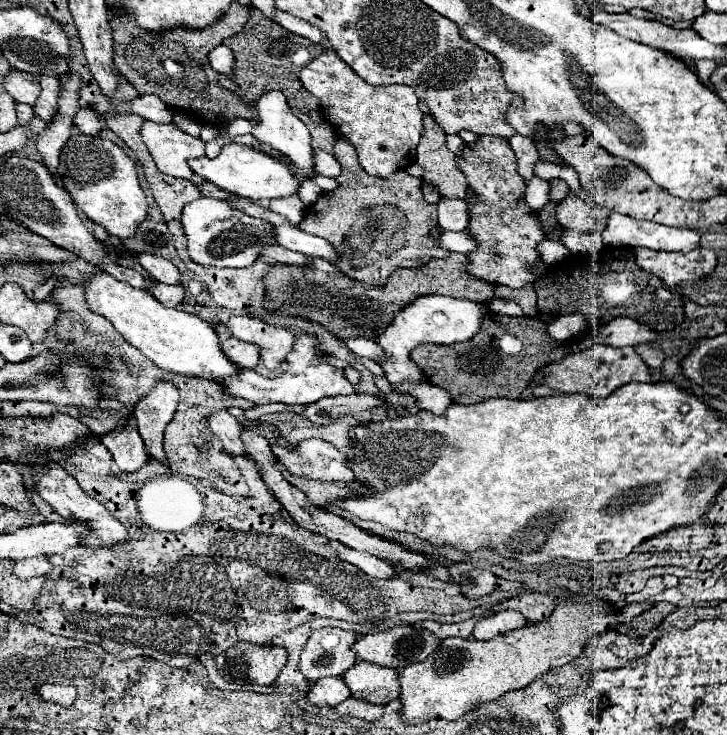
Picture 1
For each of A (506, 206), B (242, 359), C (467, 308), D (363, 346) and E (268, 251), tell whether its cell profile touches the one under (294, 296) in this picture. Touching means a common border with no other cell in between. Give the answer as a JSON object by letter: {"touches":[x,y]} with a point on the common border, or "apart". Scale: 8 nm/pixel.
{"A":{"touches":[474,275]},"B":"apart","C":{"touches":[427,294]},"D":{"touches":[358,337]},"E":{"touches":[290,264]}}

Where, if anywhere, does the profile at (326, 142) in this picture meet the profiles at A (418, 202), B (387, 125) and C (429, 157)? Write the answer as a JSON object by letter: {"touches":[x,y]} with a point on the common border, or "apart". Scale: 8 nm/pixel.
{"A":{"touches":[334,145]},"B":{"touches":[332,127]},"C":"apart"}

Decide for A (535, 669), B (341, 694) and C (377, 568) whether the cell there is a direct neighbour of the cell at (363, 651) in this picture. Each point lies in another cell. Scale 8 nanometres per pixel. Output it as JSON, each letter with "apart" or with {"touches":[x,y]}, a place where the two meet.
{"A":{"touches":[425,658]},"B":"apart","C":"apart"}

